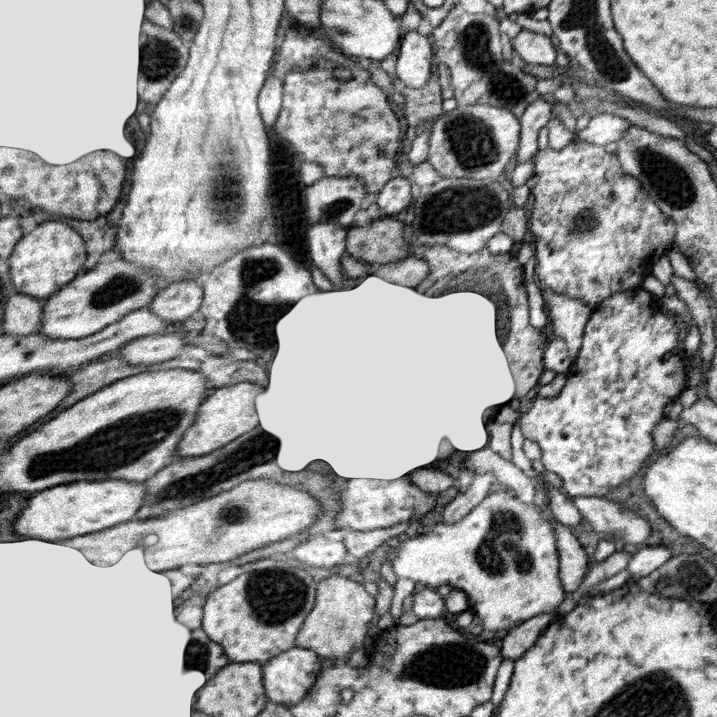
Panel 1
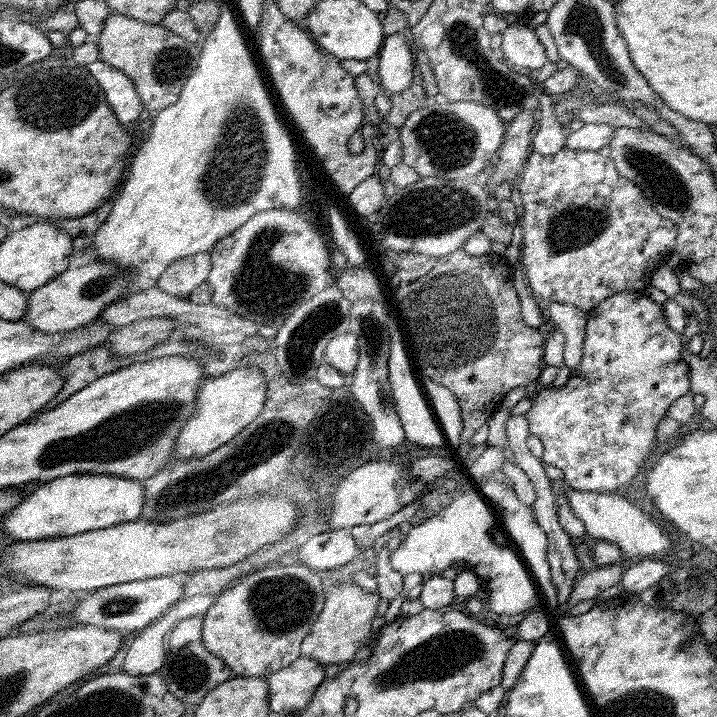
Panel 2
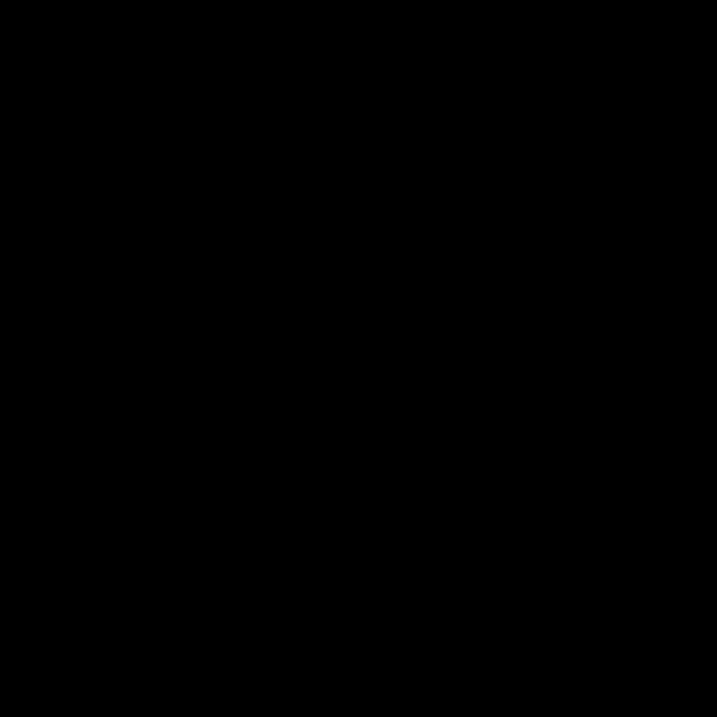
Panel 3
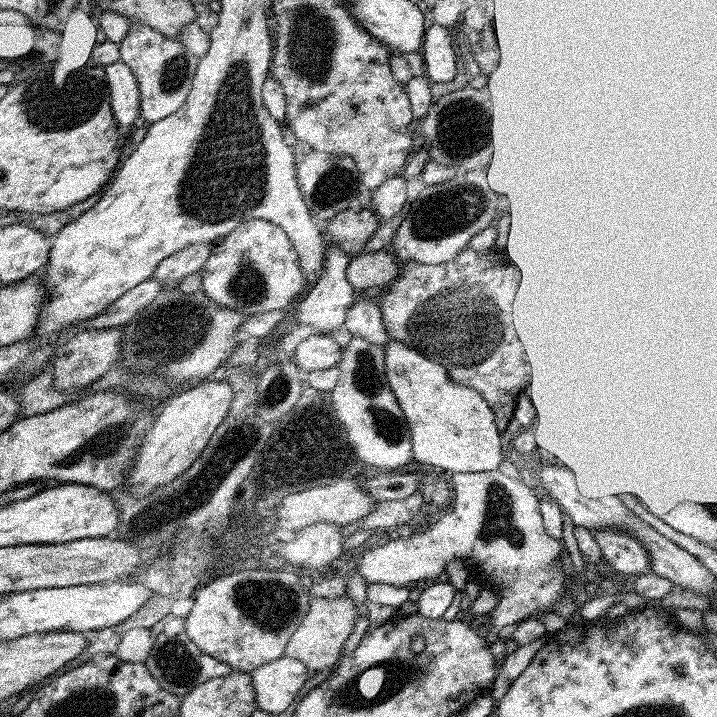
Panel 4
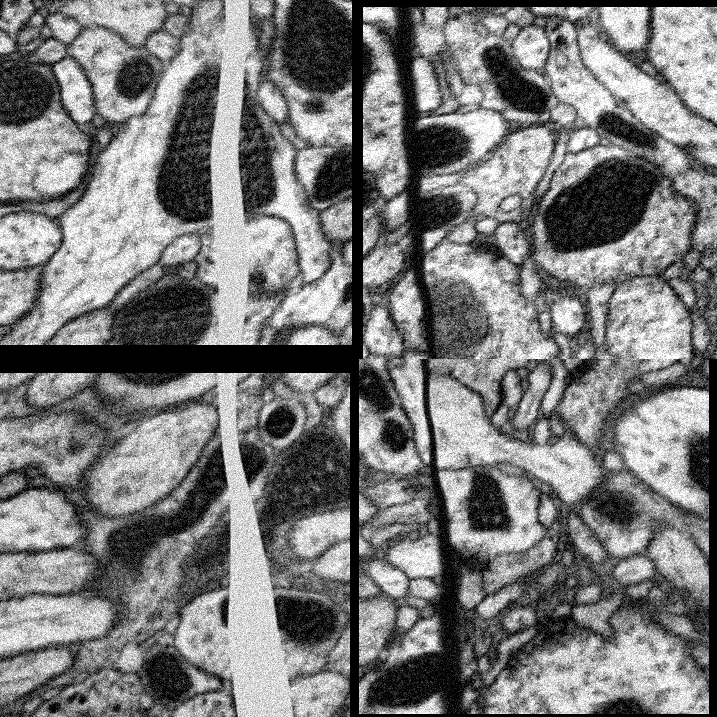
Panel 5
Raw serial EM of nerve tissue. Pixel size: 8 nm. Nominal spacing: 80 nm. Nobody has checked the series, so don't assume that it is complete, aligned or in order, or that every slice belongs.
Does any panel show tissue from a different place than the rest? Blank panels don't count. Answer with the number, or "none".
none

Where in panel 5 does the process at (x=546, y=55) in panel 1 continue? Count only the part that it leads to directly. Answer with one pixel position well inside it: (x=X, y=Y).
(x=530, y=46)

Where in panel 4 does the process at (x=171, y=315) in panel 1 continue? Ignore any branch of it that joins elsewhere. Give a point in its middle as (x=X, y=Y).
(x=188, y=261)

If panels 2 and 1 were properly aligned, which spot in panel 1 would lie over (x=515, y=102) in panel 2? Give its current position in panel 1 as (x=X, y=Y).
(x=525, y=100)

